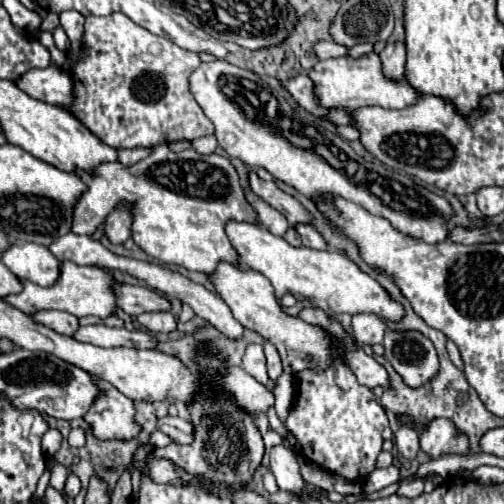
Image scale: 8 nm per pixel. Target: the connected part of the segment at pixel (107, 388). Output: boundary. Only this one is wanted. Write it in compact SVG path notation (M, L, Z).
M96 379L96 385L104 391L84 415L86 423L92 429L92 435L100 441L130 441L136 439L142 431L138 421L134 419L136 407L134 401L122 395L108 381Z

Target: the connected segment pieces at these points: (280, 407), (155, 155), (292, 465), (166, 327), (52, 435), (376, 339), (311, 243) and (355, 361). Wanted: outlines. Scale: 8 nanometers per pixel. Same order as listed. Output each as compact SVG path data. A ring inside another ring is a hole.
M282 373L276 379L276 391L274 391L276 405L274 405L274 409L276 409L276 413L282 421L290 411L290 405L292 405L292 399L294 399L294 389L296 389L294 387L294 377L290 373Z
M156 145L146 159L138 161L132 167L122 167L116 161L100 165L94 175L86 173L78 175L88 185L88 191L78 199L74 207L72 233L92 235L94 229L108 217L108 213L114 207L118 207L120 201L130 201L134 203L132 237L136 245L142 247L150 257L166 265L180 265L186 267L188 271L202 271L208 275L216 271L218 263L236 263L238 267L242 267L240 261L236 259L236 251L232 251L232 243L228 243L228 235L224 235L224 223L228 223L228 219L236 219L258 225L258 215L252 209L252 205L246 201L238 181L238 173L228 157L222 157L218 153L200 155L194 149L184 149L180 153L174 153L170 151L168 145Z
M276 445L270 449L270 467L276 477L276 483L282 491L288 491L292 495L300 495L306 487L306 481L302 479L300 465L296 455L286 449L284 445Z
M142 313L136 317L152 333L172 333L176 331L176 319L172 313Z
M48 429L42 437L42 451L44 455L54 455L62 445L62 435L58 429Z
M364 313L364 315L354 315L352 317L352 333L358 345L376 345L382 343L386 325L380 317Z
M296 225L296 231L300 233L300 239L302 239L304 247L310 247L310 249L328 249L326 239L314 227L310 227L310 225Z
M360 347L358 349L344 349L342 351L342 361L350 367L350 371L356 375L360 385L366 387L388 387L388 373L382 365L378 365L372 357L368 357Z

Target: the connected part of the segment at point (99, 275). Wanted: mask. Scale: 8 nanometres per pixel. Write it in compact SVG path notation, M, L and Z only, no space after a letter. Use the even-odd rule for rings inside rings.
M62 263L62 275L54 287L40 287L36 283L22 281L24 289L18 295L8 295L4 301L14 305L16 309L24 313L34 313L34 311L48 311L48 309L58 309L58 311L68 311L76 317L108 317L116 309L116 293L114 285L120 281L114 277L112 271L102 269L102 267L82 267L76 263Z

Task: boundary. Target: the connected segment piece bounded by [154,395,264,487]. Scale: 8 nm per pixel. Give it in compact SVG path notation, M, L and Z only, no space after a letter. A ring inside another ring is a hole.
M202 395L188 407L188 413L194 423L194 443L172 443L164 449L154 449L154 455L166 457L188 473L196 473L210 481L228 483L230 487L246 487L264 455L264 443L254 425L254 419L250 415L244 415L242 409L234 407L224 395L216 399L216 407L210 397Z

